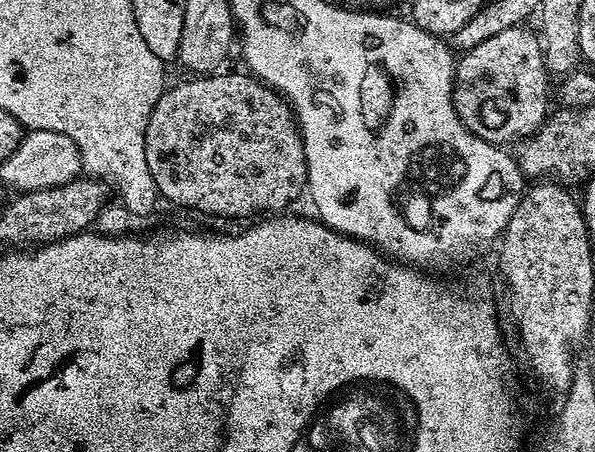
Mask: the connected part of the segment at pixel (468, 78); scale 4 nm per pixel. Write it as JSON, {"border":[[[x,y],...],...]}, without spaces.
{"border":[[[528,25],[507,28],[507,32],[499,32],[499,36],[491,36],[491,40],[483,40],[483,44],[475,44],[475,48],[464,51],[456,59],[453,71],[453,107],[459,120],[477,138],[494,144],[516,143],[534,134],[544,124],[549,107],[550,75],[545,68],[545,56],[542,41],[536,33],[529,31]]]}

